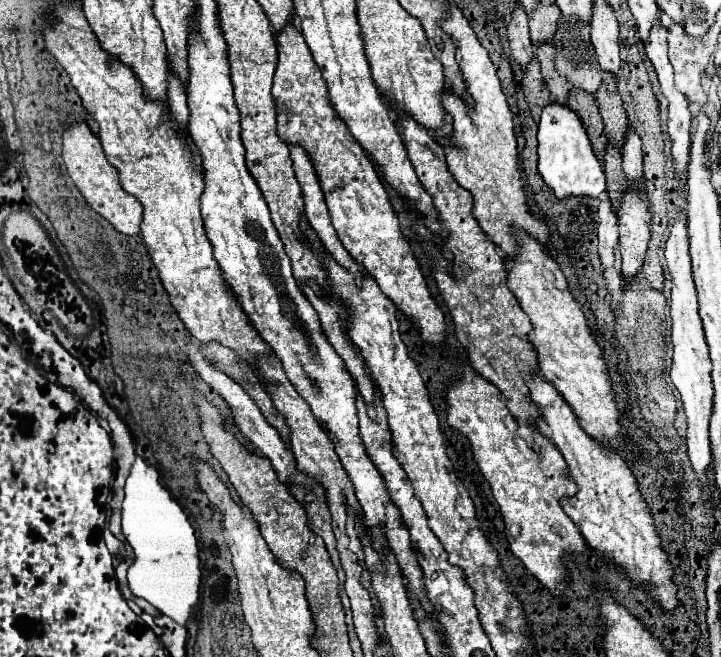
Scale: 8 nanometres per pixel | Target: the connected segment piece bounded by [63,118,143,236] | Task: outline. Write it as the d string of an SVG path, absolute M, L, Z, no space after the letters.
M71 118L69 126L63 130L63 162L67 166L71 180L75 182L75 186L79 188L79 192L85 196L87 204L95 212L99 212L105 220L109 220L119 232L129 234L129 236L139 234L139 224L143 218L143 206L139 204L139 200L135 196L127 194L121 188L119 172L109 164L97 134L87 126L85 120Z

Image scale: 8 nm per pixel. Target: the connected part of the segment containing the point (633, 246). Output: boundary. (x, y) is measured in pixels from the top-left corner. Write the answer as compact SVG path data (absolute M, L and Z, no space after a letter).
M641 188L637 192L627 192L623 196L619 218L619 248L623 262L623 280L631 282L635 274L643 268L647 242L651 236L652 215L649 212L647 196L641 196Z

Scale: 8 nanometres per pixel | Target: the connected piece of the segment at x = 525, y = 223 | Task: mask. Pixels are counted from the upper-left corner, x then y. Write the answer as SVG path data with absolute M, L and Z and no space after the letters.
M449 4L445 18L439 22L439 26L451 36L453 44L457 46L457 64L463 72L465 90L473 98L473 104L457 96L451 86L443 88L441 104L445 106L445 112L453 118L453 130L451 134L437 138L437 142L445 150L447 166L453 178L473 194L473 214L477 216L479 226L489 236L489 240L493 240L505 252L505 256L513 258L517 254L517 244L509 226L527 230L541 244L547 244L549 240L547 226L533 218L525 204L525 190L517 170L517 140L513 132L513 114L501 92L501 82L497 78L495 66L487 50L479 44L461 8Z

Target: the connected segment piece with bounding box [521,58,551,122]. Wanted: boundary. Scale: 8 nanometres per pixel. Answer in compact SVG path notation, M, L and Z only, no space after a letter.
M533 58L531 66L527 66L525 76L521 80L521 86L523 86L523 92L525 92L525 100L529 104L529 110L533 114L533 120L539 122L541 110L545 108L547 102L551 102L551 94L549 94L549 88L545 86L545 82L541 78L541 68L539 68L537 58Z

